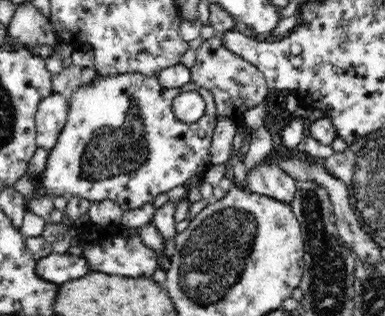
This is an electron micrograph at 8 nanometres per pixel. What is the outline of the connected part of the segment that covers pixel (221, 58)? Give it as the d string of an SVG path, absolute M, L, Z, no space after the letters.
M221 34L203 40L196 50L197 61L190 68L191 84L210 90L216 104L216 118L230 118L236 126L244 128L243 114L261 103L271 93L264 74L251 62L246 62L232 50L225 48Z

